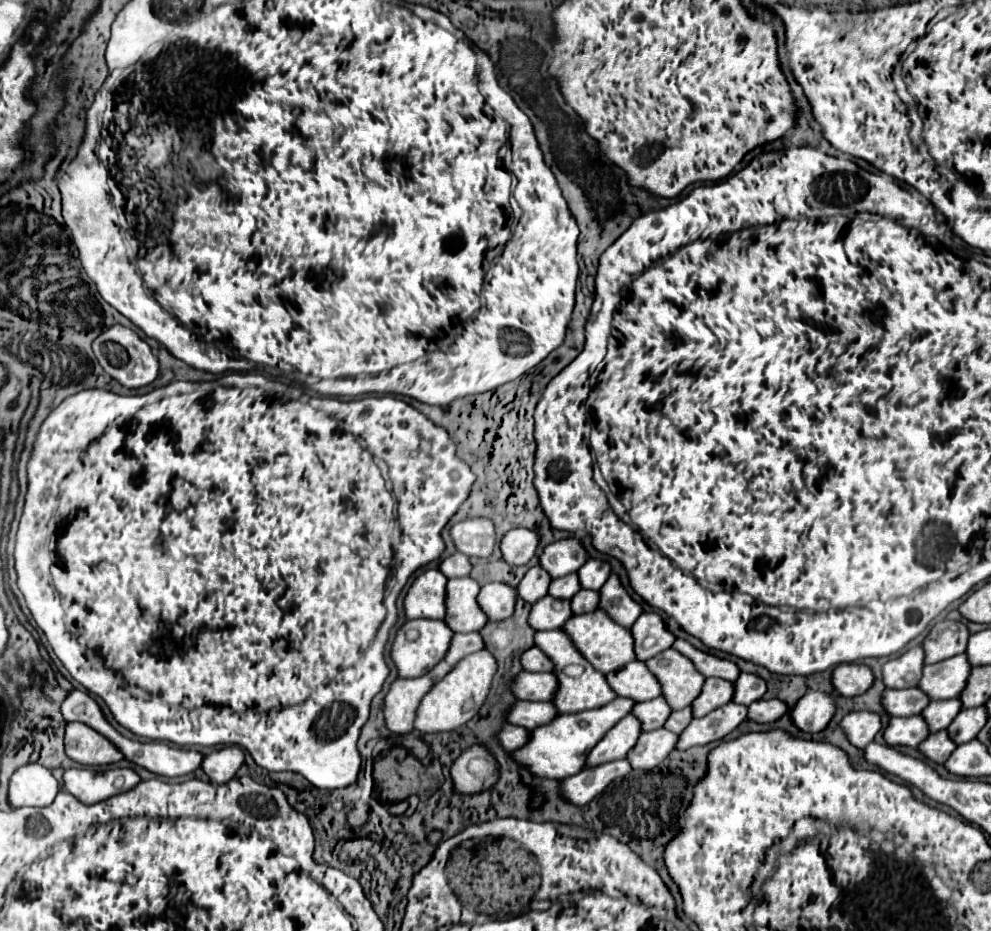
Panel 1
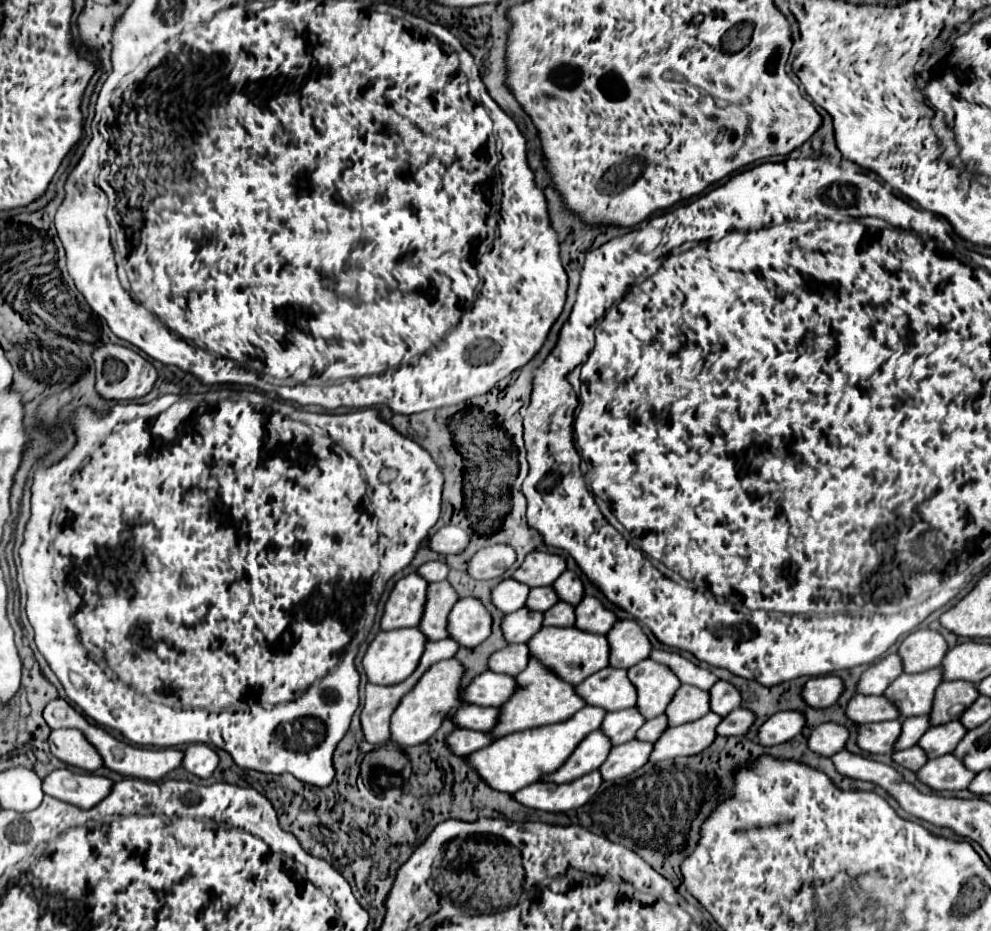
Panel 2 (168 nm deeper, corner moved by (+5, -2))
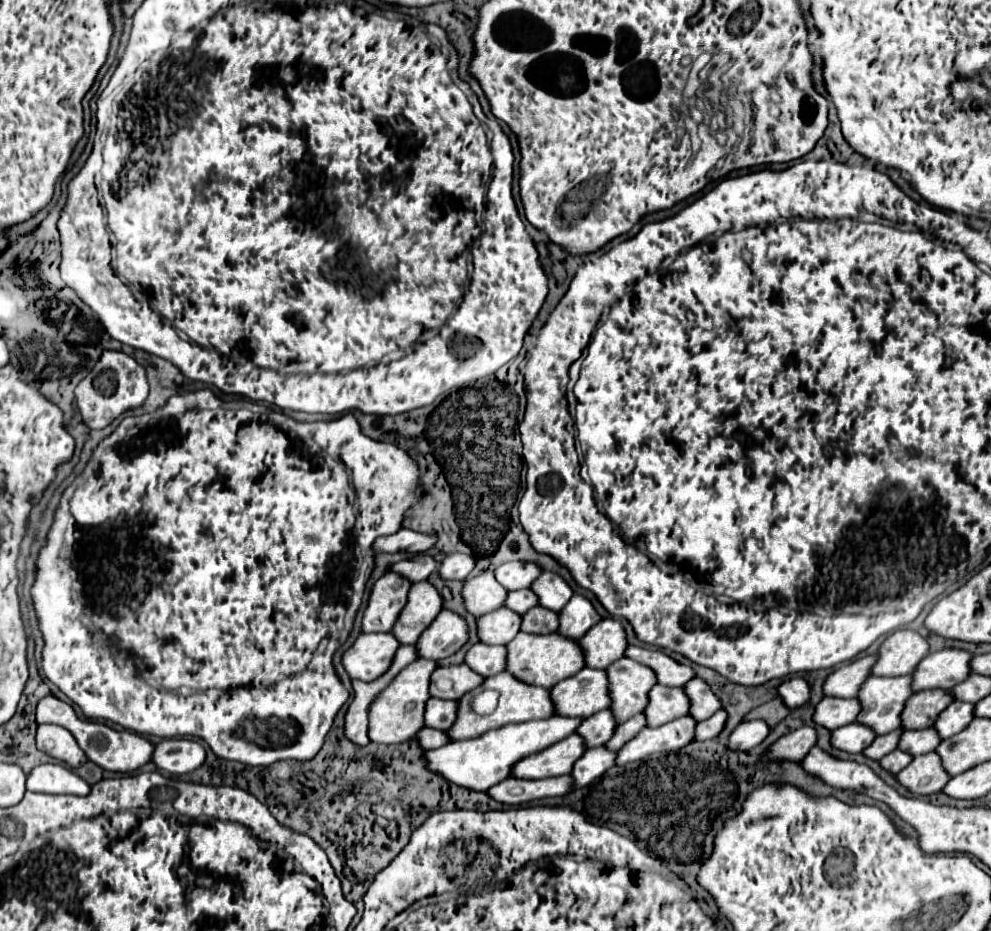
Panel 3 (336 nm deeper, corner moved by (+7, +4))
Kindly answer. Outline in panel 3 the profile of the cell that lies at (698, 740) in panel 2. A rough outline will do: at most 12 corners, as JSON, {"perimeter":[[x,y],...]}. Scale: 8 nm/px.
{"perimeter":[[683,716],[643,728],[617,750],[615,764],[679,750],[693,740],[695,724]]}

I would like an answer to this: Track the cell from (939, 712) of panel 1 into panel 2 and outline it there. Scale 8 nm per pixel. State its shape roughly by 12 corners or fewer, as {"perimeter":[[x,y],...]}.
{"perimeter":[[927,714],[903,720],[897,750],[915,746],[931,728]]}

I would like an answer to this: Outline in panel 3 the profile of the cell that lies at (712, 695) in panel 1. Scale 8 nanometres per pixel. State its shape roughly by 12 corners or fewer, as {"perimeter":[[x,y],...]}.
{"perimeter":[[651,688],[647,726],[655,728],[689,712],[681,688]]}

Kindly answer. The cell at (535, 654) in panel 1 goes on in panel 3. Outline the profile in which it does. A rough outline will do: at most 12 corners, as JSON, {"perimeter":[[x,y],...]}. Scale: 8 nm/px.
{"perimeter":[[473,644],[465,664],[489,678],[505,670],[505,646]]}

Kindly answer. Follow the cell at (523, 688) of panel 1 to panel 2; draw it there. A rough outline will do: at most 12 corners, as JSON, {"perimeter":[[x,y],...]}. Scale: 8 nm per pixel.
{"perimeter":[[487,670],[461,692],[477,706],[499,706],[513,696],[513,676]]}

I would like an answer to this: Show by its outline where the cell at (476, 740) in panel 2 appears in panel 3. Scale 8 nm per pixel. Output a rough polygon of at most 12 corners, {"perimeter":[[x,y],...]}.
{"perimeter":[[423,728],[415,740],[423,750],[449,742],[443,730]]}

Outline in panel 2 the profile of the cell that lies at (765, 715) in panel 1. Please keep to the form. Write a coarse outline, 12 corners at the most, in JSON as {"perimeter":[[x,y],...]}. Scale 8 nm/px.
{"perimeter":[[737,708],[717,726],[721,736],[743,736],[755,722],[755,714]]}

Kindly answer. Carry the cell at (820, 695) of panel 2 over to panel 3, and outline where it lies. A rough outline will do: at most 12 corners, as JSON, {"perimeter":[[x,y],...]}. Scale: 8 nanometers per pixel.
{"perimeter":[[803,678],[779,684],[777,694],[787,708],[809,700],[809,684]]}

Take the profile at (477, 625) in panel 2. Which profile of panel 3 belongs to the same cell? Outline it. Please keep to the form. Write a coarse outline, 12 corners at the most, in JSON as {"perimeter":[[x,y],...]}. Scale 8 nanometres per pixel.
{"perimeter":[[451,610],[419,636],[419,658],[441,660],[467,642],[467,624]]}

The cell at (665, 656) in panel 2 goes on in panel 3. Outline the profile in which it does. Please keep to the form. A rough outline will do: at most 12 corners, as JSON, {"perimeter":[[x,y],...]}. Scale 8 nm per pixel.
{"perimeter":[[627,646],[623,656],[655,670],[657,684],[683,686],[695,676],[661,650]]}

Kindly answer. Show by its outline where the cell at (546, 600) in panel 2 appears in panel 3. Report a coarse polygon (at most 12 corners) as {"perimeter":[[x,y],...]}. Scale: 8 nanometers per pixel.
{"perimeter":[[529,588],[507,592],[505,608],[525,614],[537,596]]}

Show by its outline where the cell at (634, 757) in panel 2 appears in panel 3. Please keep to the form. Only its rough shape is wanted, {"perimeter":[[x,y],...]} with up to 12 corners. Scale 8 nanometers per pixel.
{"perimeter":[[605,746],[583,752],[571,770],[575,790],[615,764]]}

